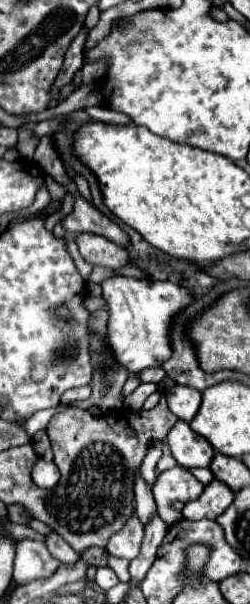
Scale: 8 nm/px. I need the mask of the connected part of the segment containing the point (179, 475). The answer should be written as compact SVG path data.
M180 466L158 474L158 480L152 488L158 506L158 516L166 522L166 526L176 524L178 520L182 520L182 514L172 508L172 502L196 500L202 494L202 490L204 486L190 474L190 470L184 470Z

